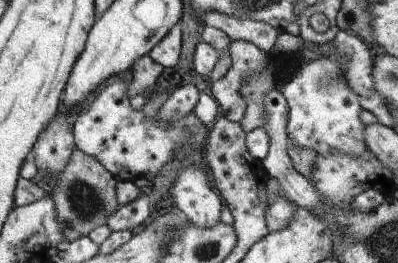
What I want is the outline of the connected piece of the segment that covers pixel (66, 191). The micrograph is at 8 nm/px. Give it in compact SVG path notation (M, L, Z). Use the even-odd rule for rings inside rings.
M80 149L72 152L67 168L57 178L56 187L50 195L55 201L56 220L60 222L68 242L88 237L96 228L108 224L108 218L118 210L114 196L117 186L112 173L96 157L88 156Z

